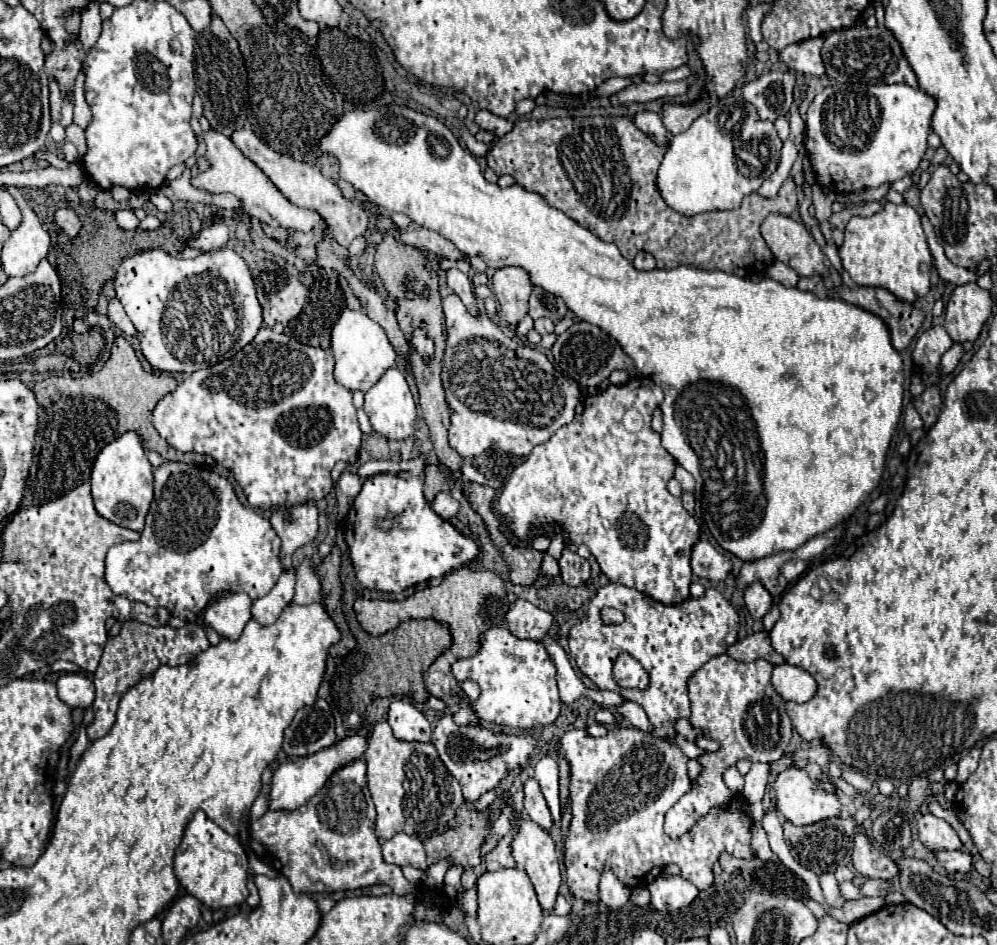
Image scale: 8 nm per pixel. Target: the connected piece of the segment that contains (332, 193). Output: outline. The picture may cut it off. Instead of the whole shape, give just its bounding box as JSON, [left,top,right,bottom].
[233,129,371,247]

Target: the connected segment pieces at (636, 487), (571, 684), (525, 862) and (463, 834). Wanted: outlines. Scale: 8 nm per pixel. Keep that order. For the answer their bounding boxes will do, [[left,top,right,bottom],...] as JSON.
[[497,377,699,605],[539,637,625,705],[511,807,561,911],[425,803,491,869]]

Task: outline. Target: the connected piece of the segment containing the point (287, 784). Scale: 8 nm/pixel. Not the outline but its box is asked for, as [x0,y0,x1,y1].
[269,731,369,811]

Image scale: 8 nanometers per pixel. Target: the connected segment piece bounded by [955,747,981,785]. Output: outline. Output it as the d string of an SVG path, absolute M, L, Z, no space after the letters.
M973 747L973 749L969 749L969 751L961 757L961 761L957 763L959 771L957 771L957 779L955 779L959 785L961 785L963 781L967 781L967 777L977 769L979 755L981 755L981 749L979 749L979 747Z

